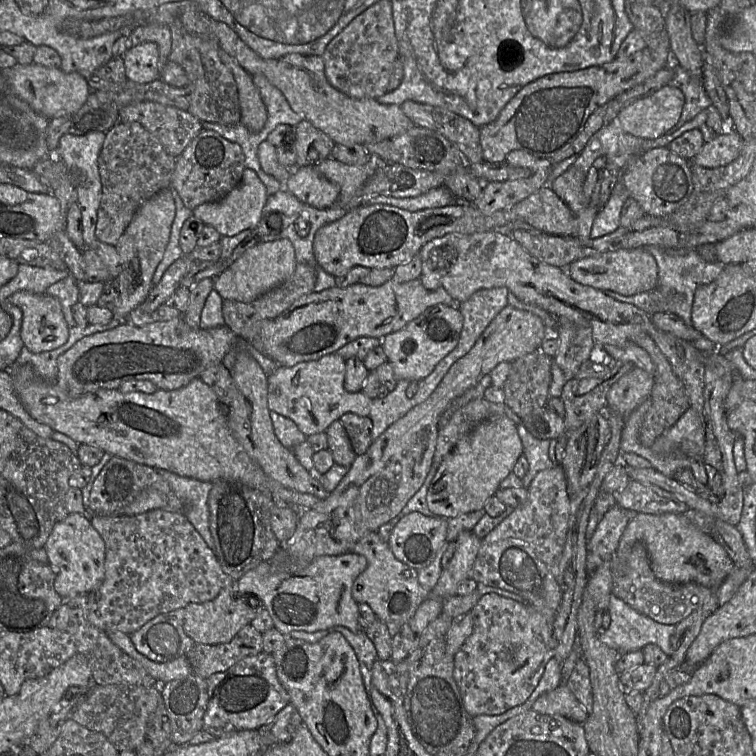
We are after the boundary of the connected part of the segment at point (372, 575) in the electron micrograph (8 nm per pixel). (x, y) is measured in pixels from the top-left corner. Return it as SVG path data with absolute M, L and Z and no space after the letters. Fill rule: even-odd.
M378 532L364 535L350 552L363 555L367 560L366 569L355 579L352 586L355 602L368 604L376 617L392 630L408 624L418 607L430 595L430 591L420 585L418 571L397 560Z

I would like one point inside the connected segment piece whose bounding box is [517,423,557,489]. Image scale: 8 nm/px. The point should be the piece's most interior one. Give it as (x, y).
(535, 450)

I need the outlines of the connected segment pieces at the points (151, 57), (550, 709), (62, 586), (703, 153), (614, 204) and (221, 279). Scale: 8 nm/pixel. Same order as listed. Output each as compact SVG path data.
M144 42L131 47L122 57L128 80L146 84L160 78L159 48L156 43Z
M566 683L539 696L532 709L546 715L560 715L576 723L583 724L588 713L571 692Z
M70 513L64 520L57 522L44 548L47 551L49 565L56 574L54 588L64 600L78 594L89 594L102 582L104 578L106 549L100 534L92 526L89 515Z
M735 130L720 133L711 141L705 142L701 150L688 161L706 168L724 166L739 156L742 145L743 139Z
M619 180L608 202L602 206L594 220L590 239L603 237L620 227L621 210L628 198L626 188Z
M289 240L258 243L214 279L214 289L223 300L250 303L286 282L293 275L296 265L295 251Z

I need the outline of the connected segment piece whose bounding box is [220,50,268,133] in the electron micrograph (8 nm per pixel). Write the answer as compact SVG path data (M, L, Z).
M220 50L220 59L232 72L236 81L240 104L240 122L249 132L258 133L265 126L268 115L252 75L235 58L223 50Z

